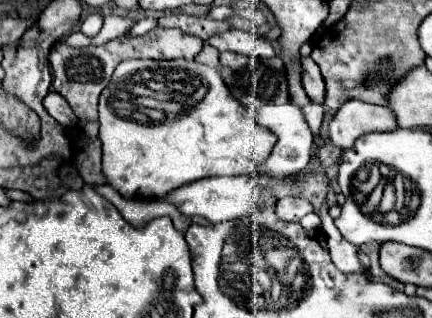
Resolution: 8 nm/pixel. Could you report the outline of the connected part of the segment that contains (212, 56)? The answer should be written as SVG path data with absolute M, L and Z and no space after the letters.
M204 43L202 51L196 55L196 61L198 63L204 63L208 67L216 67L218 69L218 51L214 47L210 47L210 45Z

